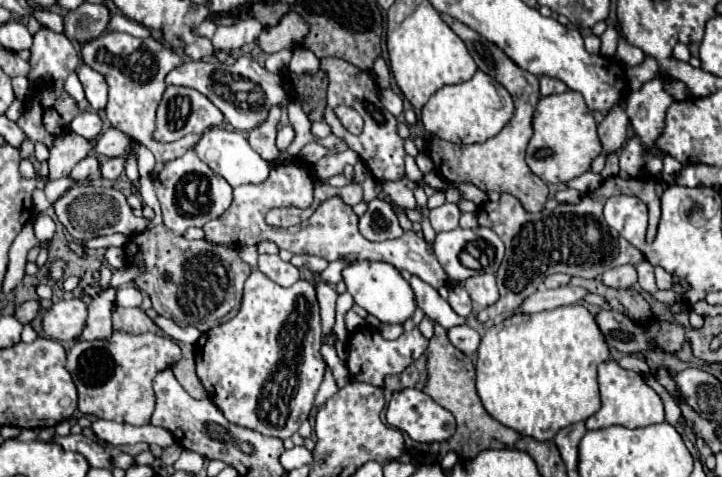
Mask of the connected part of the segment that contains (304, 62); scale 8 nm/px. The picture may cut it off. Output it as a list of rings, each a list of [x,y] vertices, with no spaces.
[[[298,47],[298,49],[294,49],[294,57],[292,57],[288,69],[292,73],[314,73],[320,69],[320,61],[316,55],[312,55],[312,51]]]

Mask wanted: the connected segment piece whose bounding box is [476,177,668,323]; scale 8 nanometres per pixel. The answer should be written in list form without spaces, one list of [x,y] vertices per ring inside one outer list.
[[[610,177],[610,179],[604,179],[602,185],[600,185],[596,191],[586,193],[586,195],[582,197],[580,203],[576,203],[576,205],[558,205],[558,207],[552,209],[552,211],[544,209],[544,211],[538,211],[536,215],[534,215],[534,213],[528,213],[528,211],[522,207],[522,203],[520,203],[514,195],[506,195],[506,193],[504,193],[504,195],[500,197],[500,201],[496,201],[496,203],[488,201],[488,203],[481,205],[477,213],[478,224],[491,228],[492,231],[504,241],[504,245],[506,245],[506,257],[504,257],[504,263],[500,265],[500,269],[498,269],[498,273],[496,273],[498,289],[500,289],[500,299],[498,299],[494,305],[490,305],[490,307],[478,311],[478,313],[476,313],[476,319],[478,319],[480,323],[492,323],[492,321],[496,321],[496,319],[500,319],[500,317],[504,317],[504,315],[510,315],[512,311],[516,311],[516,307],[520,307],[520,303],[522,303],[526,297],[530,297],[530,295],[538,289],[538,285],[540,285],[550,273],[566,273],[566,275],[576,275],[576,277],[584,277],[584,279],[596,279],[596,277],[600,277],[604,271],[608,271],[608,269],[612,269],[612,267],[616,267],[616,265],[624,265],[624,263],[636,265],[636,263],[646,261],[646,257],[644,257],[636,247],[632,247],[632,245],[630,245],[628,241],[624,241],[624,239],[618,239],[618,233],[612,231],[608,225],[604,225],[602,207],[604,207],[604,201],[606,201],[608,197],[612,197],[612,195],[636,195],[636,197],[640,197],[640,199],[648,205],[650,223],[648,223],[646,241],[652,243],[654,237],[656,237],[656,227],[658,227],[658,217],[660,217],[660,197],[662,197],[662,193],[666,191],[666,187],[668,187],[668,183],[666,183],[666,181],[660,181],[658,177],[648,177],[648,179],[646,179],[646,177],[638,177],[638,179]]]

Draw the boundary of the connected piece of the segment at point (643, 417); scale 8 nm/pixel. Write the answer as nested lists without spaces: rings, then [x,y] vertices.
[[[614,359],[598,367],[598,383],[602,407],[586,421],[586,429],[604,429],[610,425],[622,425],[628,429],[646,427],[664,421],[664,405],[654,389],[650,389],[641,375],[622,369]]]

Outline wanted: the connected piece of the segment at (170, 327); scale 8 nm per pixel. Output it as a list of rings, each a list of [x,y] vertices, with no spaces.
[[[156,317],[154,321],[168,337],[172,337],[180,343],[196,343],[200,339],[200,331],[196,327],[180,327],[180,325],[176,325],[174,321],[170,321],[166,317]]]

